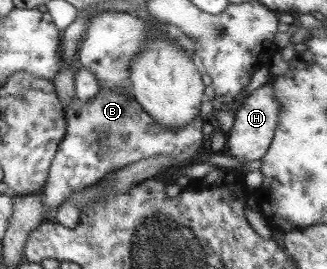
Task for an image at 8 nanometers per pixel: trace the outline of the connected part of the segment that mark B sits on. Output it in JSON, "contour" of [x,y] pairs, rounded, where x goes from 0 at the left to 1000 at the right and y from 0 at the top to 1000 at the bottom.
{"contour":[[[306,327],[269,383],[229,361],[193,409],[199,498],[150,613],[122,725],[141,792],[131,825],[165,825],[162,803],[187,755],[263,691],[294,684],[327,643],[471,584],[502,584],[535,610],[569,606],[618,535],[621,439],[602,435],[560,476],[508,483],[431,405],[379,327]]]}

